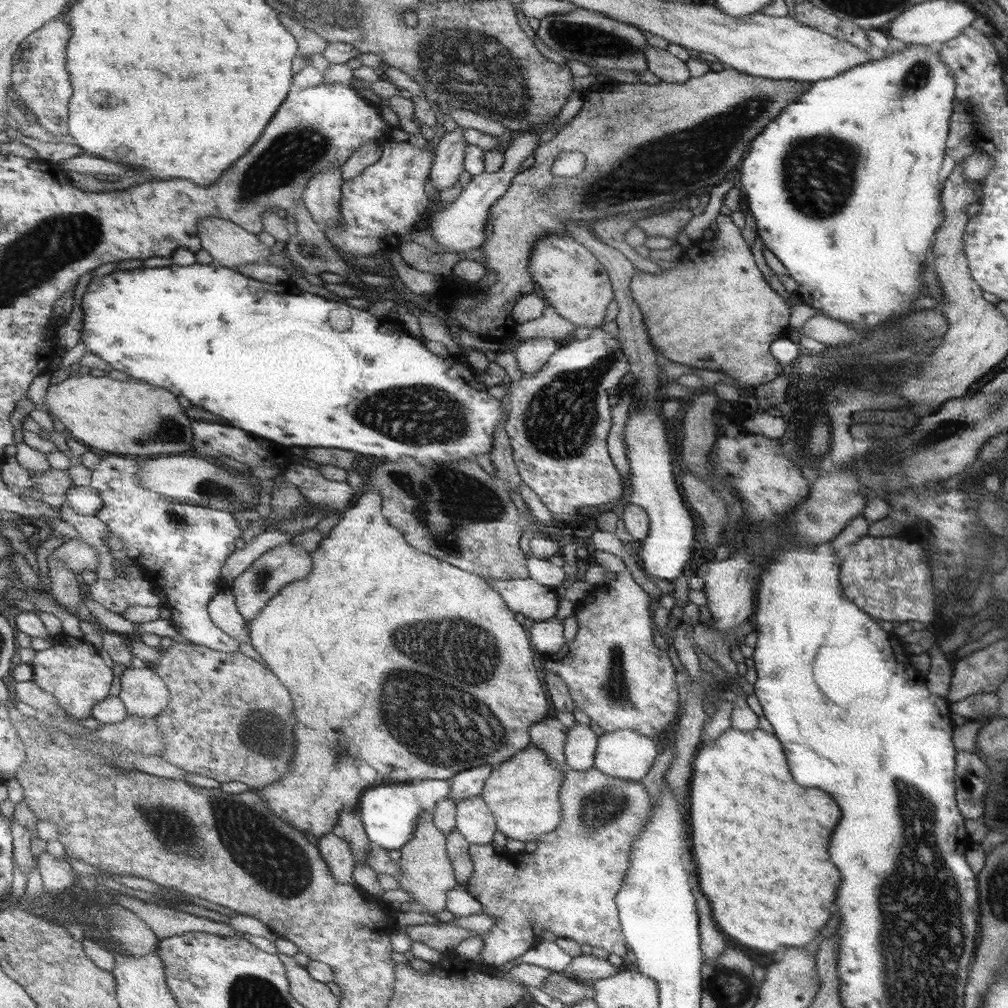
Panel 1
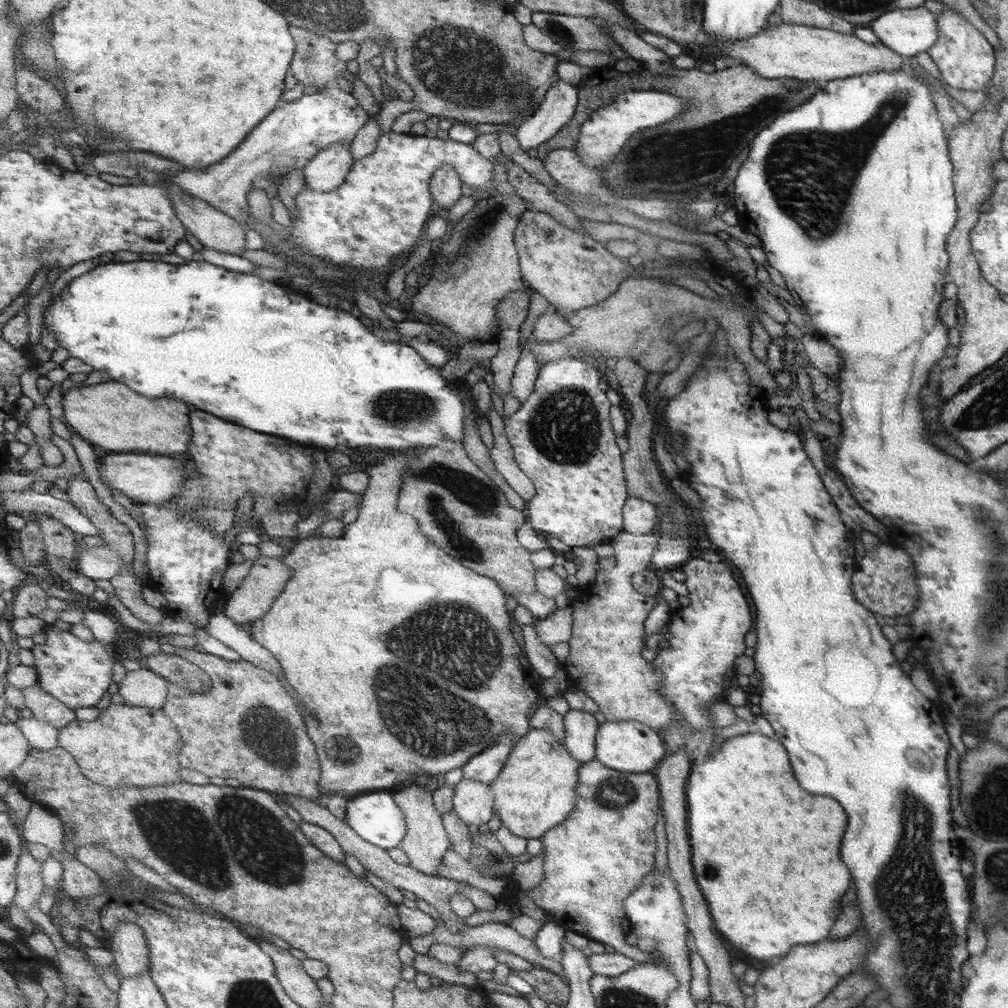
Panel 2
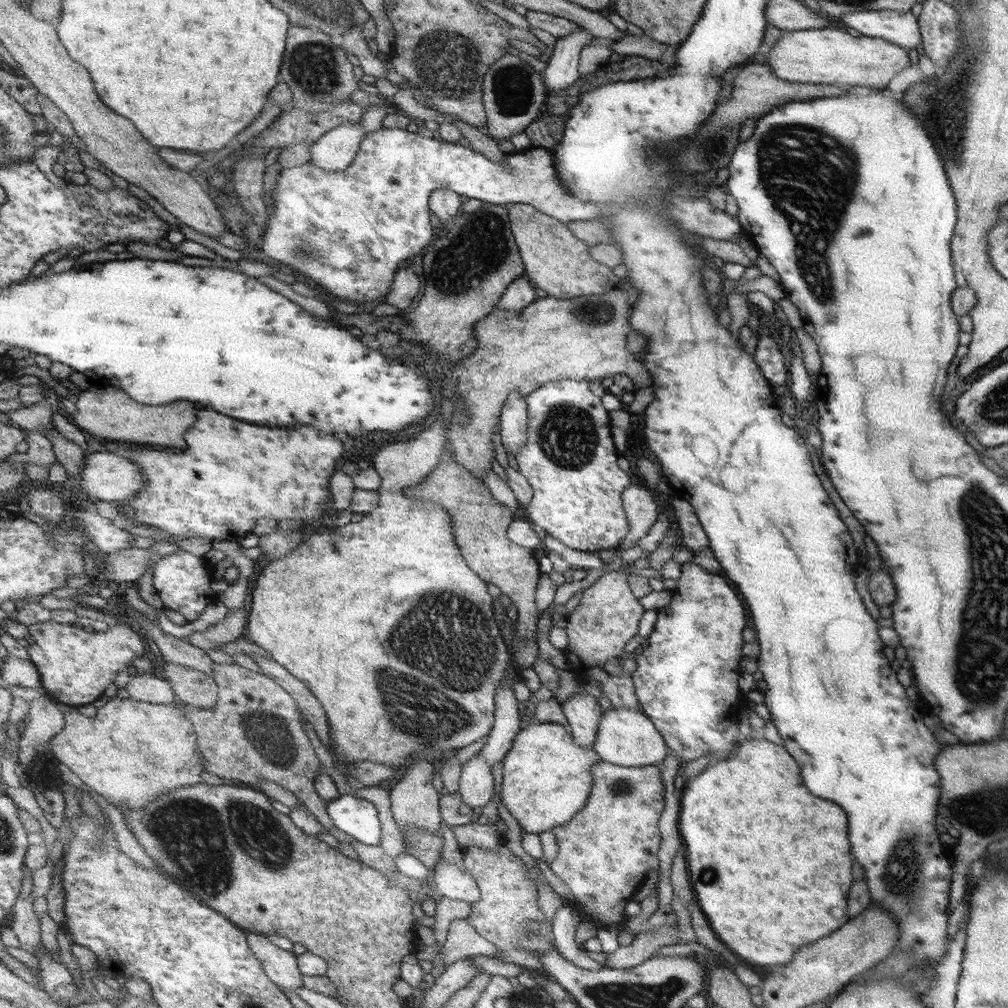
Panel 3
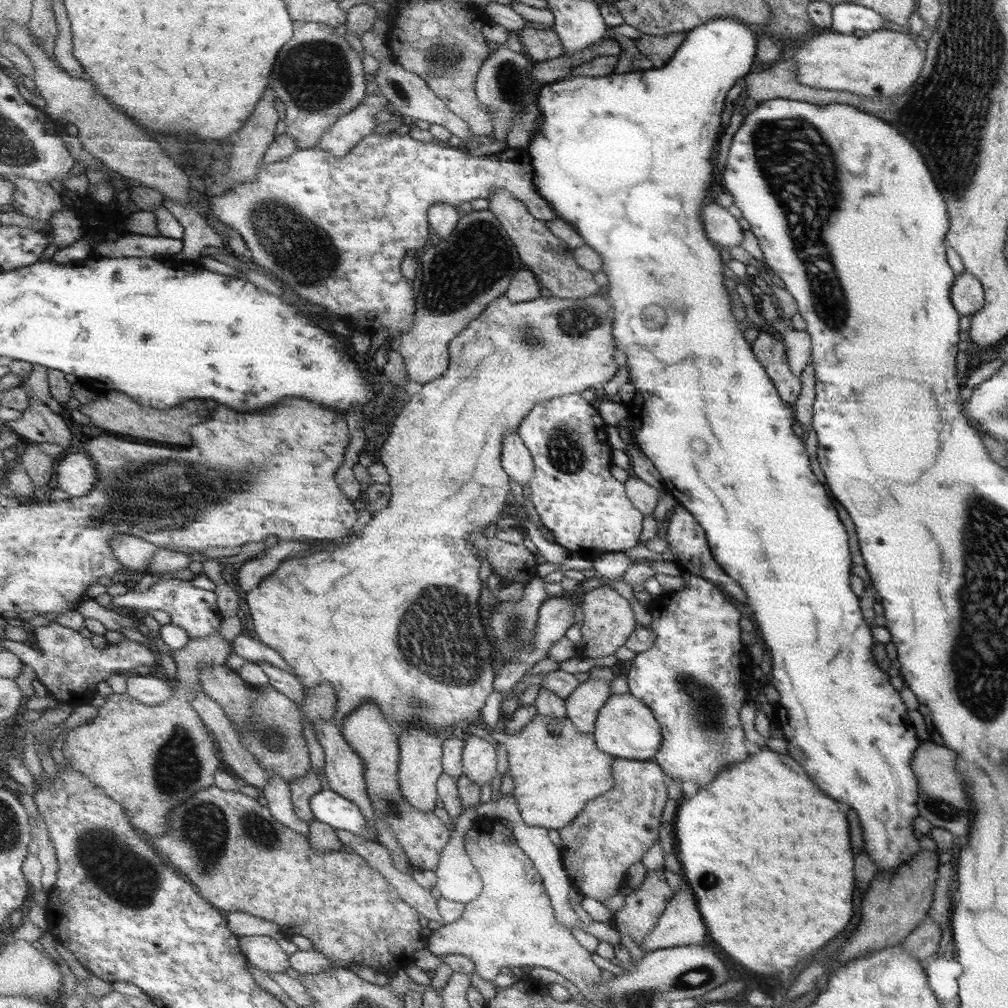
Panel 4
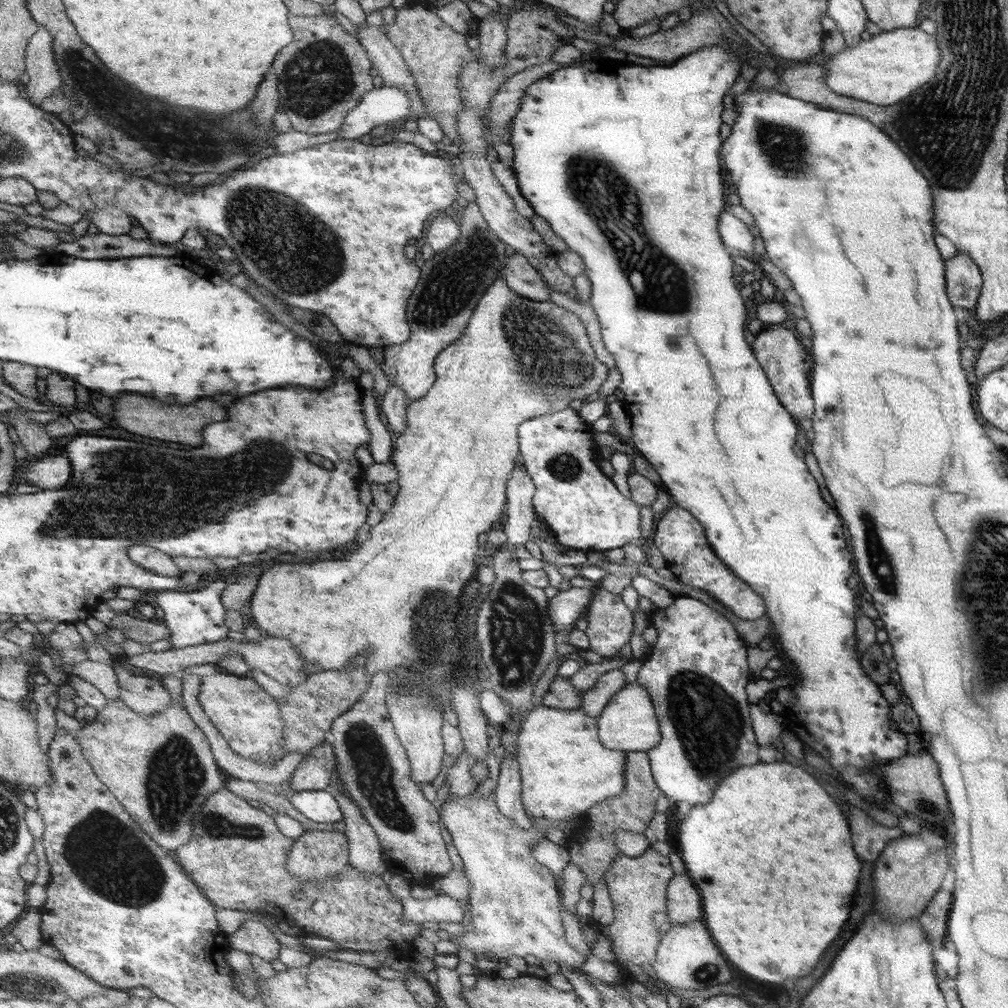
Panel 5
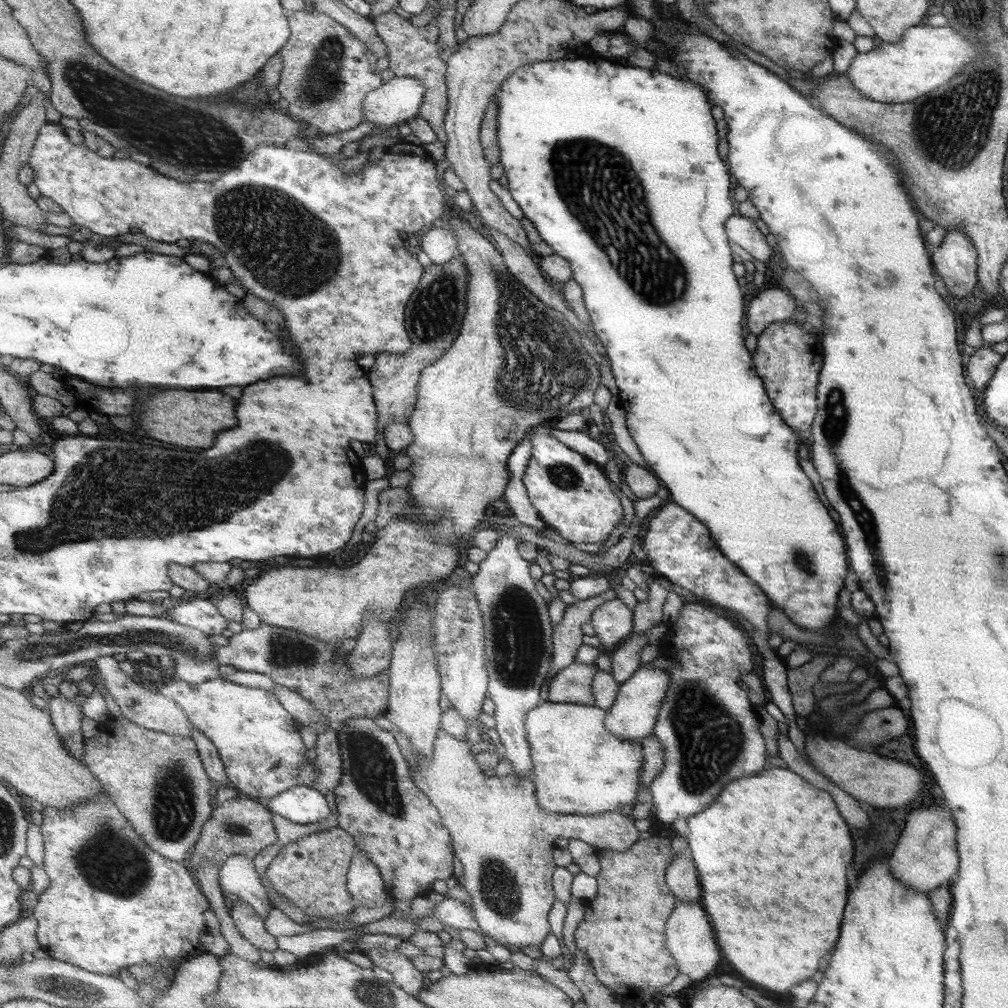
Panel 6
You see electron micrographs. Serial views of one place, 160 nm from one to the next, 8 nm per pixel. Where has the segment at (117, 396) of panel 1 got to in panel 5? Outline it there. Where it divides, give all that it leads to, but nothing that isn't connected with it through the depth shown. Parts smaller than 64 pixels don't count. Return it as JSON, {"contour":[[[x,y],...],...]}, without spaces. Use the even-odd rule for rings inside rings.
{"contour":[[[125,394],[121,400],[115,404],[115,420],[121,426],[133,434],[149,436],[149,438],[159,438],[159,440],[171,440],[171,442],[181,442],[189,446],[201,446],[203,442],[203,430],[213,424],[213,422],[225,422],[229,418],[227,408],[223,408],[219,402],[213,398],[201,398],[193,404],[185,406],[169,406],[161,400],[149,400],[149,398],[135,398],[135,394]]]}

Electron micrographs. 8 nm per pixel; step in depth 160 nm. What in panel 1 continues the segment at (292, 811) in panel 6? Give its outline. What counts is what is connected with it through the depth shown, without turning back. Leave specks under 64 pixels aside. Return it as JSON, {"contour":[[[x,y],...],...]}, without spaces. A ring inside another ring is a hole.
{"contour":[[[452,779],[449,780],[413,780],[405,784],[377,785],[360,798],[359,814],[371,844],[382,849],[399,850],[405,848],[415,837],[420,816],[424,810],[433,811],[441,799],[452,795]]]}

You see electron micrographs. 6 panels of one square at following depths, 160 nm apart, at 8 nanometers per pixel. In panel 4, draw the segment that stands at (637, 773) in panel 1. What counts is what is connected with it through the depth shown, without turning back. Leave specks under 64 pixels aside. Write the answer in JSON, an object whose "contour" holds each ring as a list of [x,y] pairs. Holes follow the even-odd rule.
{"contour":[[[629,693],[609,695],[598,710],[592,736],[596,747],[615,759],[653,760],[663,742],[663,733],[652,710]]]}

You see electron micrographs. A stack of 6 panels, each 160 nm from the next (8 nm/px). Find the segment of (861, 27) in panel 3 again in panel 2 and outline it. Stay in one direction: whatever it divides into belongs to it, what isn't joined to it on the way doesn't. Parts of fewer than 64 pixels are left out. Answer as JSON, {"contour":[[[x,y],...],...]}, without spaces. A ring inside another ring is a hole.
{"contour":[[[923,6],[896,9],[865,24],[877,40],[900,57],[927,52],[936,42],[937,15]]]}

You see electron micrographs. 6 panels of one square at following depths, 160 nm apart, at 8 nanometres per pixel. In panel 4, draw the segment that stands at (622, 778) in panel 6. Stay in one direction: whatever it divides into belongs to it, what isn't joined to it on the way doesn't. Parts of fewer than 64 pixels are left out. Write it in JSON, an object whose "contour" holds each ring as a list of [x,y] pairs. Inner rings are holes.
{"contour":[[[536,714],[518,733],[507,735],[501,729],[496,729],[490,731],[490,736],[503,744],[507,750],[510,771],[515,779],[514,796],[518,800],[522,817],[531,826],[559,831],[571,823],[591,800],[612,790],[614,786],[614,778],[610,771],[615,761],[614,756],[601,752],[593,741],[592,733],[579,732],[566,716],[553,718]]]}

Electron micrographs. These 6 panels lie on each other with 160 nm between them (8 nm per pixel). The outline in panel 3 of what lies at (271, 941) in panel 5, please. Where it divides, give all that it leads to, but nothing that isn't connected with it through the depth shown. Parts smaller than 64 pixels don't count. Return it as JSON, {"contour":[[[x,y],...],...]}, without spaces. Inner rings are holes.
{"contour":[[[247,932],[248,943],[255,956],[262,962],[269,979],[280,989],[296,991],[303,988],[303,973],[298,955],[276,946],[261,933]]]}

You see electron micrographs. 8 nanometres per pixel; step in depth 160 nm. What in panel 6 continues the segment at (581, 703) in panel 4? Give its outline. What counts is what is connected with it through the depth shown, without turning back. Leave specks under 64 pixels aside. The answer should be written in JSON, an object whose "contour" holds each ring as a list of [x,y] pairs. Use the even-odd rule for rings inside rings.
{"contour":[[[645,633],[633,634],[629,640],[623,641],[616,650],[610,655],[612,662],[612,677],[620,685],[625,679],[628,679],[636,668],[642,663],[639,659],[639,652],[647,645]]]}

